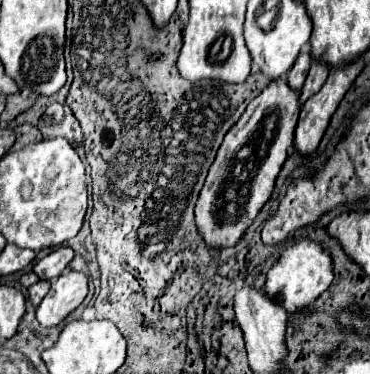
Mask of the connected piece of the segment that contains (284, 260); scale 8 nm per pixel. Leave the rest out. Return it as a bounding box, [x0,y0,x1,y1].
[264,240,332,312]

